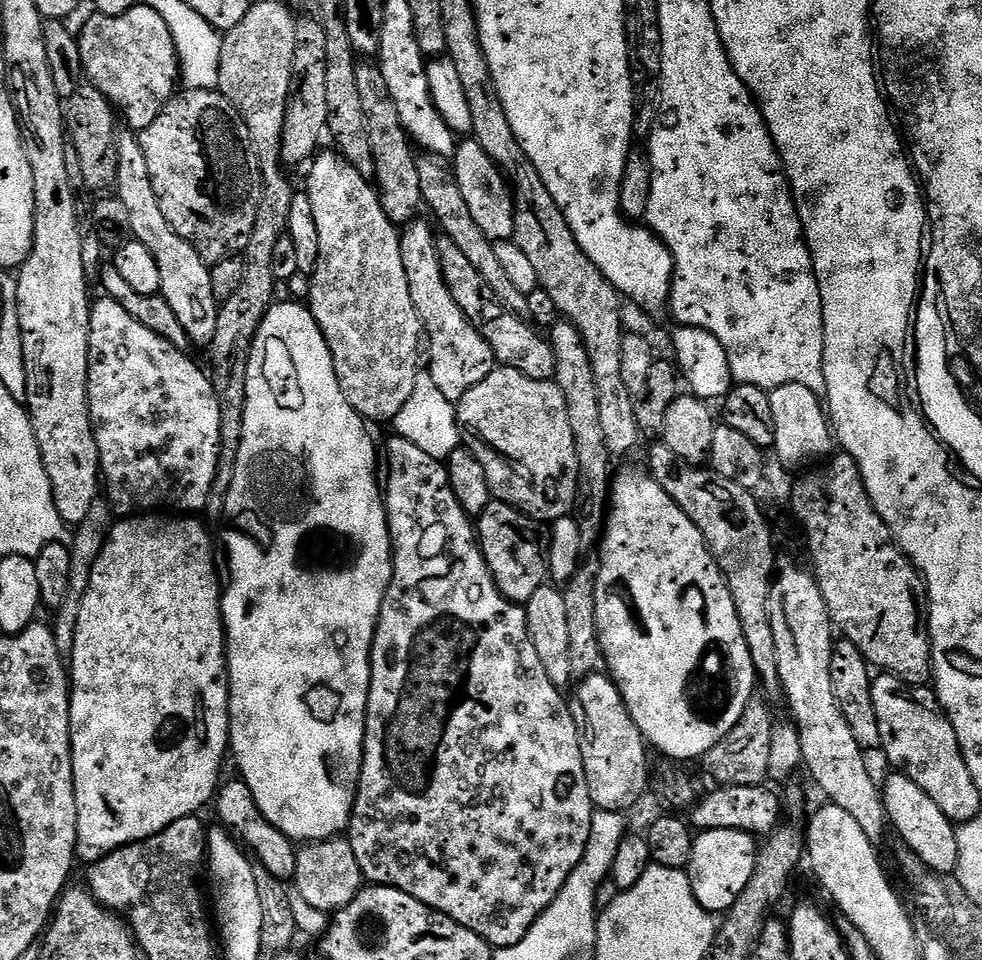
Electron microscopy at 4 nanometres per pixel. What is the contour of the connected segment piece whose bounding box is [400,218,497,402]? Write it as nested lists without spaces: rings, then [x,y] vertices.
[[[417,218],[400,232],[402,267],[406,269],[406,282],[410,282],[410,298],[414,302],[414,310],[418,310],[420,320],[424,323],[426,371],[432,375],[434,386],[438,386],[438,390],[442,390],[445,398],[459,402],[462,394],[466,394],[466,390],[470,390],[470,386],[478,386],[478,382],[482,382],[482,378],[486,378],[492,373],[497,358],[490,350],[486,338],[482,338],[482,334],[478,334],[478,330],[466,318],[466,314],[462,314],[462,310],[458,310],[458,302],[454,302],[454,298],[450,298],[450,290],[442,278],[440,255],[436,249],[438,236],[433,225],[427,219],[425,220]]]

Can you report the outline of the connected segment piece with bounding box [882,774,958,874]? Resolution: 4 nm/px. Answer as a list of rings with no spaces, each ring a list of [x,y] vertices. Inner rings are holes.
[[[892,774],[888,781],[883,781],[882,795],[888,823],[893,829],[896,827],[899,839],[906,846],[910,846],[910,850],[914,850],[914,854],[918,854],[918,858],[922,858],[926,866],[939,872],[955,873],[958,866],[956,828],[952,821],[946,818],[946,814],[938,810],[934,798],[930,798],[930,794],[922,790],[922,786],[899,774]]]

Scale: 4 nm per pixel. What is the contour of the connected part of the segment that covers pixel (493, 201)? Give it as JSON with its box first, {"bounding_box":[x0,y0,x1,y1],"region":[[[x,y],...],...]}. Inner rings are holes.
{"bounding_box":[451,138,514,240],"region":[[[464,138],[457,143],[456,154],[451,157],[451,167],[458,178],[458,190],[462,190],[462,199],[470,209],[470,215],[482,234],[491,240],[510,240],[514,234],[514,206],[512,205],[512,189],[500,167],[482,150],[475,138]]]}

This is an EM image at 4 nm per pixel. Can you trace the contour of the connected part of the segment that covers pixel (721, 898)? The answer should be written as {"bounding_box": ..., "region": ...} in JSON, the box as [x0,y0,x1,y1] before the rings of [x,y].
{"bounding_box":[686,830,757,914],"region":[[[710,830],[700,832],[693,839],[686,871],[694,898],[698,898],[707,912],[723,914],[734,906],[734,902],[738,902],[738,894],[746,890],[746,882],[750,882],[750,874],[754,874],[757,851],[757,837],[742,830]]]}

